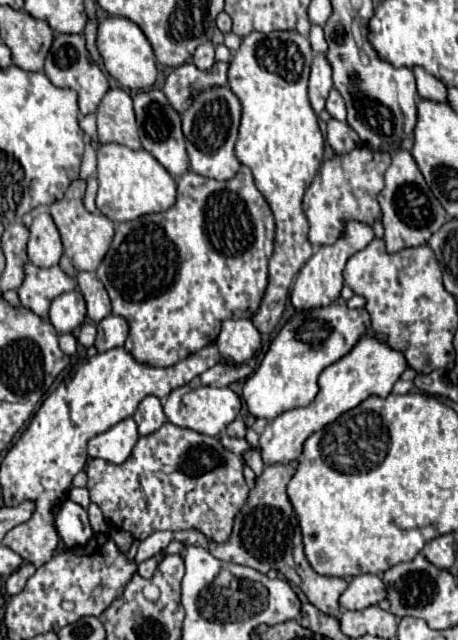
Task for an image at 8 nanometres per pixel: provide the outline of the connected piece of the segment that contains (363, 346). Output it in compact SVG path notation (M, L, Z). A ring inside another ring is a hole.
M366 333L356 347L338 359L336 363L328 365L320 377L318 377L318 395L308 407L298 407L292 411L286 411L278 415L272 423L266 425L260 437L260 455L264 465L274 465L274 463L290 463L300 457L304 441L318 429L326 427L334 419L338 419L342 413L354 409L360 405L364 399L370 395L386 397L392 391L392 385L398 381L402 371L406 369L404 355L396 349L390 349L386 343L376 341L372 333Z

